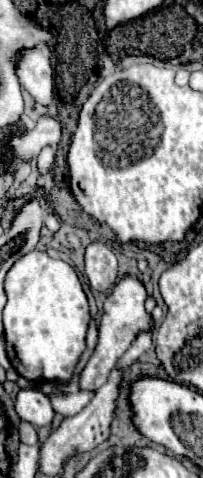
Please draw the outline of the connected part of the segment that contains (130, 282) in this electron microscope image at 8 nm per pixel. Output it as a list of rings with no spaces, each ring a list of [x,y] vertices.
[[[132,276],[122,278],[114,286],[114,294],[104,300],[102,320],[100,320],[100,328],[98,328],[98,344],[96,344],[94,354],[90,356],[90,360],[86,362],[86,366],[80,372],[80,390],[98,390],[106,382],[116,360],[130,348],[134,338],[142,330],[148,330],[150,316],[144,310],[144,300],[146,300],[144,284]]]

